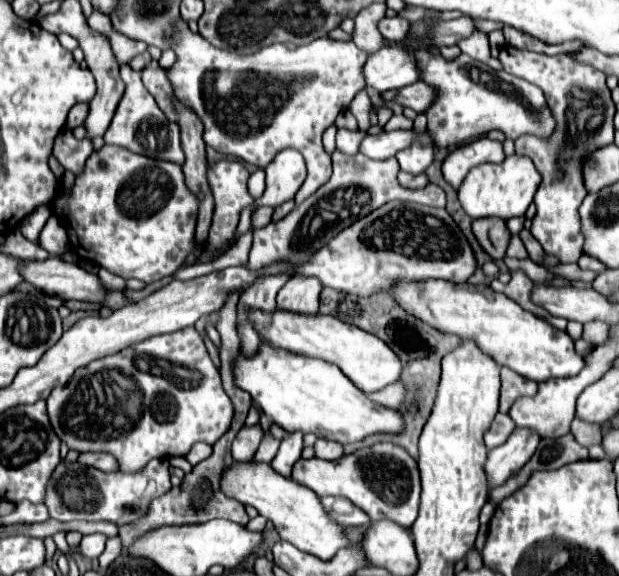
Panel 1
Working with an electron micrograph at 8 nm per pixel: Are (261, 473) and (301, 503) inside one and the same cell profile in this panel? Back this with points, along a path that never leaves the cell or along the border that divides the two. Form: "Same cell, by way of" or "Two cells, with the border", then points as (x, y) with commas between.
Same cell, by way of (279, 492)

